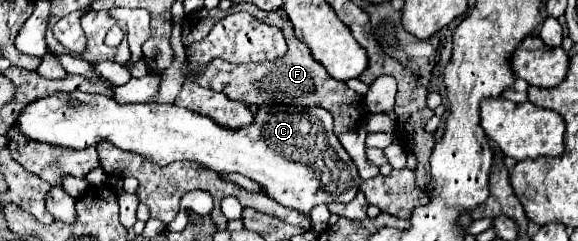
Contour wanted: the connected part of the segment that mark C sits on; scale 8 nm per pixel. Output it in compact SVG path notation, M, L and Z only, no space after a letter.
M55 93L51 97L39 99L25 107L25 111L17 119L17 127L33 141L61 145L69 149L85 149L89 145L97 145L101 141L109 141L123 151L131 151L143 155L143 159L169 165L179 159L199 161L205 167L217 173L241 173L253 181L257 181L265 193L285 207L293 207L309 215L311 207L319 203L349 203L361 185L357 175L357 167L339 143L333 133L333 117L329 111L321 107L287 107L287 105L263 105L255 111L255 121L249 127L239 131L227 131L219 127L215 121L193 113L189 109L177 105L157 105L157 103L129 103L119 105L115 99L105 95L89 95L89 93Z

